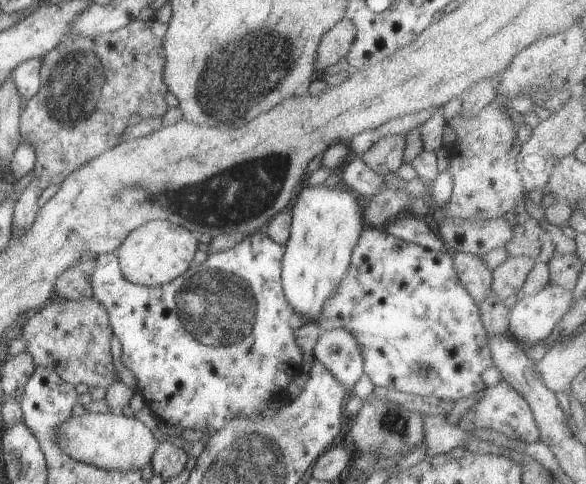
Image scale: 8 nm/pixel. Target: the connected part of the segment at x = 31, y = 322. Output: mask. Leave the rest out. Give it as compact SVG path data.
M53 297L40 311L27 316L21 339L26 341L28 347L25 351L32 355L36 366L48 367L50 371L58 373L62 381L73 386L84 383L89 388L104 387L107 389L106 403L110 412L121 413L122 409L128 407L135 391L122 382L114 381L110 348L115 335L108 319L102 303L93 297L85 297L82 301Z

